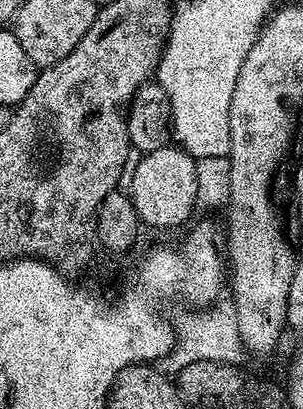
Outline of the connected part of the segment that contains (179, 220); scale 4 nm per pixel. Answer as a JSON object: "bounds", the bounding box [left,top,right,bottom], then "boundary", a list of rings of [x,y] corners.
{"bounds":[129,144,198,228],"boundary":[[[168,144],[144,153],[137,169],[129,195],[138,210],[142,223],[157,228],[173,228],[185,223],[198,205],[196,159],[184,147]]]}

